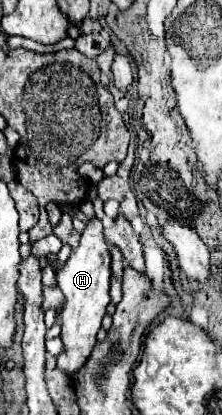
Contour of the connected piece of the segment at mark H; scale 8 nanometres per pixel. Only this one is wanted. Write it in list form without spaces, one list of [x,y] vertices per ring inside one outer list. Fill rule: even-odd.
[[[91,201],[81,203],[81,211],[87,215],[85,231],[81,233],[77,249],[73,249],[67,263],[57,271],[57,285],[65,295],[65,307],[61,311],[61,339],[65,351],[57,357],[57,369],[67,375],[73,375],[89,357],[95,335],[101,329],[101,319],[105,315],[105,307],[109,305],[109,277],[111,277],[111,255],[109,245],[103,235],[101,219],[95,217],[91,209]]]

